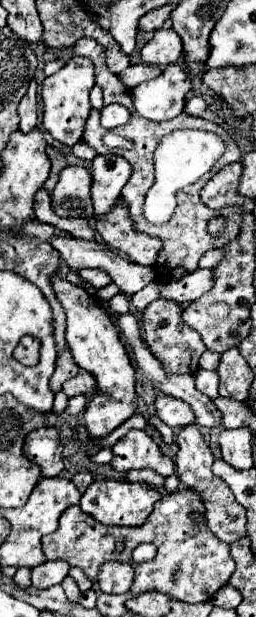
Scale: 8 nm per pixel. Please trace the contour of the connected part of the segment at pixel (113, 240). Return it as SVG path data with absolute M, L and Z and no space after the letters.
M119 199L107 215L99 215L99 219L95 221L95 231L111 249L125 251L131 261L139 265L153 267L163 245L157 237L143 235L135 229L131 215L127 215L127 207L123 207L123 199Z

